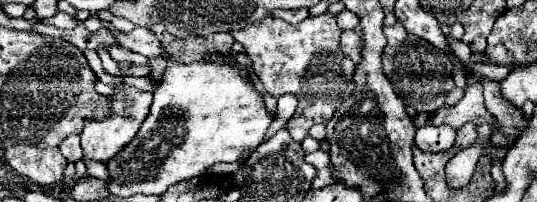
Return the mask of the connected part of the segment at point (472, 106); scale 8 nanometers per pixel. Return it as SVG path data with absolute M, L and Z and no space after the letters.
M473 83L467 85L465 89L465 97L453 105L453 107L441 107L433 117L429 117L429 123L433 125L451 125L453 129L461 129L465 123L489 123L495 129L495 123L489 115L489 111L485 111L485 103L483 103L483 91L481 91L481 83Z

